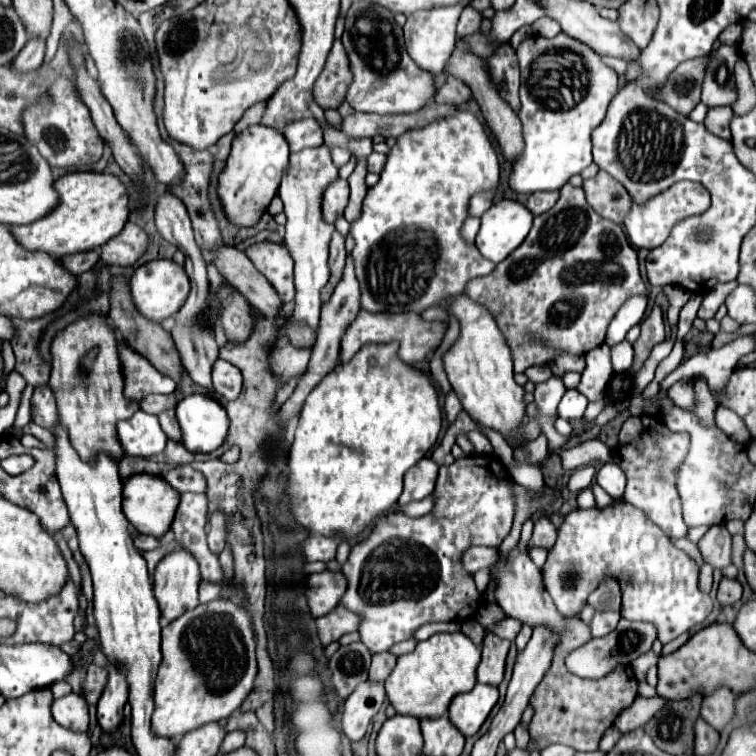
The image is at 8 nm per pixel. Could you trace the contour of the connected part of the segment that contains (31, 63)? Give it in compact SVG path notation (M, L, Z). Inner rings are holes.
M41 37L29 39L27 45L21 49L21 53L15 57L13 65L17 71L27 73L27 71L37 69L43 63L43 57L45 57L45 39Z

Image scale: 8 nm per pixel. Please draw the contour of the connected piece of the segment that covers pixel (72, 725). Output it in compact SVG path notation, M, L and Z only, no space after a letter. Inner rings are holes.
M75 693L55 699L53 701L53 719L69 731L85 733L89 729L89 711L87 711L85 699Z

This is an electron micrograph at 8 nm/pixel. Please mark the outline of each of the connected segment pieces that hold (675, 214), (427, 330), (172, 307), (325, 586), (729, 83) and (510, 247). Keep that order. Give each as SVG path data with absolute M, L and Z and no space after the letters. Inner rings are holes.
M689 181L675 183L673 187L665 189L661 195L655 195L653 199L649 199L645 205L633 203L633 209L629 211L629 215L625 219L627 237L629 237L631 245L637 249L659 247L669 237L673 225L677 225L685 217L701 215L705 209L709 209L709 205L711 205L709 191L705 191L705 187L701 187L701 183L689 183Z
M361 311L341 341L341 359L349 361L357 353L357 349L361 349L365 343L399 341L401 343L399 357L405 363L419 363L429 355L429 351L433 351L435 347L441 345L441 339L443 339L447 327L449 325L441 323L441 321L425 321L425 319L421 319L419 313L369 313L369 311Z
M153 259L141 265L131 277L131 295L137 311L141 311L141 315L157 323L175 315L181 309L181 305L189 295L189 289L191 285L183 265L177 265L173 259Z
M323 571L323 573L311 575L307 601L309 601L313 617L321 617L333 611L339 605L345 591L347 591L347 579L343 573Z
M721 45L709 63L709 69L705 73L703 81L703 95L701 101L707 107L721 107L721 105L733 105L737 101L737 87L733 77L733 67L739 59L737 47Z
M511 199L495 201L481 215L481 229L475 245L481 255L493 263L501 263L511 251L515 251L531 229L531 211Z

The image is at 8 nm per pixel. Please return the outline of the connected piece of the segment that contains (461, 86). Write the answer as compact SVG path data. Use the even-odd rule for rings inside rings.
M447 75L447 83L437 89L437 95L435 95L435 103L449 103L449 105L463 105L471 99L471 91L469 87L465 87L465 83L461 83L459 79Z

